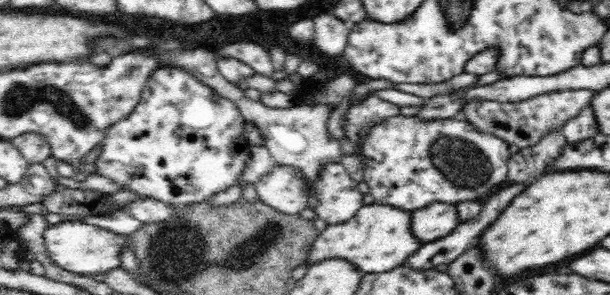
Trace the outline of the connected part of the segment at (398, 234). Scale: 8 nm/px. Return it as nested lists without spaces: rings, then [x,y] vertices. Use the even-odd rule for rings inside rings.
[[[370,204],[362,206],[356,215],[346,222],[327,225],[318,238],[308,248],[306,266],[312,266],[321,260],[342,258],[350,261],[363,274],[380,274],[389,272],[404,264],[418,248],[422,241],[412,233],[413,212],[405,212],[388,204]]]

